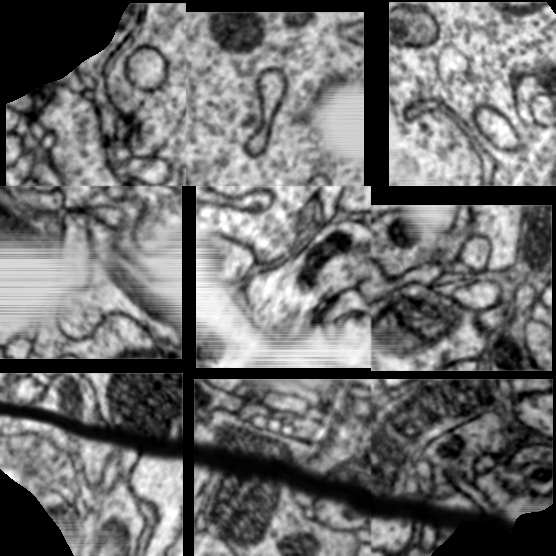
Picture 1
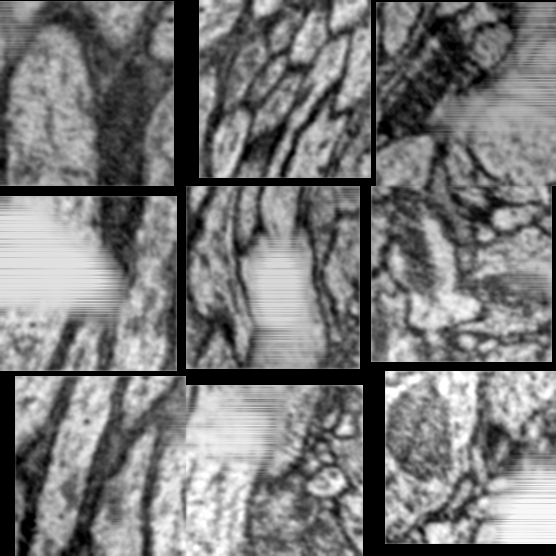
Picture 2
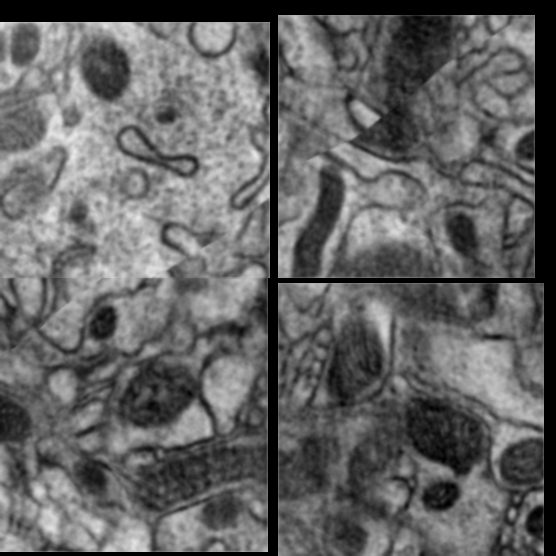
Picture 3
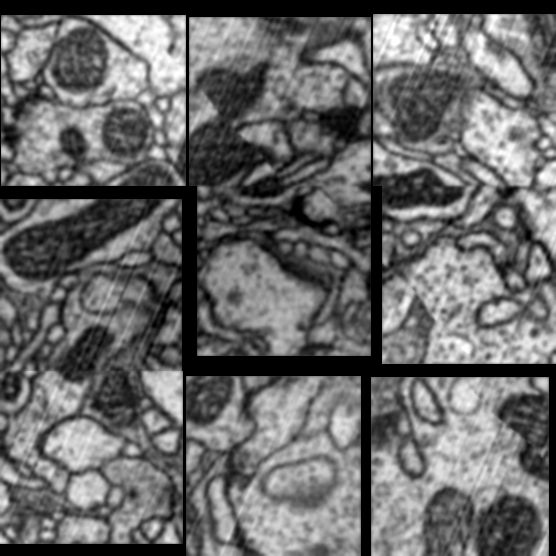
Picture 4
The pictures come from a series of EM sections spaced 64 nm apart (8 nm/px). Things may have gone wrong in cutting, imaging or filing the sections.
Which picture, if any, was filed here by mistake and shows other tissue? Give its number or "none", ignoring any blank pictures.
2

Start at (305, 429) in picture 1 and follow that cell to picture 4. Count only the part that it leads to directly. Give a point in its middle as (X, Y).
(215, 231)

